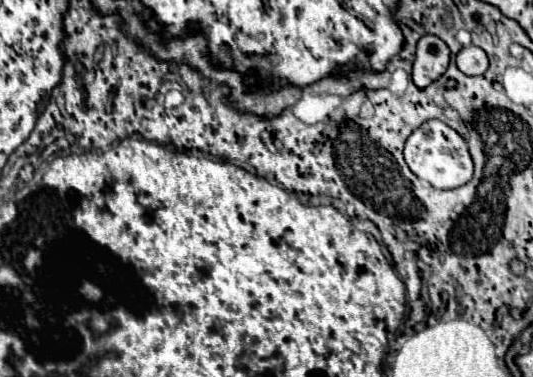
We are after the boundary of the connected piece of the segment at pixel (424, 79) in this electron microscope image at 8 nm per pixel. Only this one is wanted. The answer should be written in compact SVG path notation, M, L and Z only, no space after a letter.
M424 35L418 41L414 71L412 71L412 79L418 87L430 85L434 79L438 79L446 71L448 51L450 51L448 45L434 35Z

